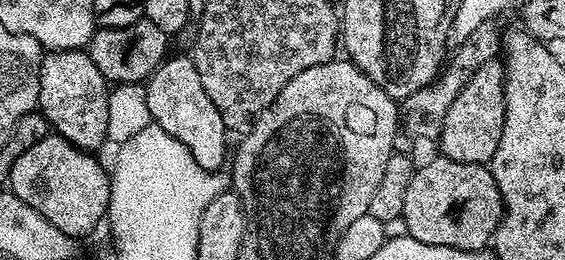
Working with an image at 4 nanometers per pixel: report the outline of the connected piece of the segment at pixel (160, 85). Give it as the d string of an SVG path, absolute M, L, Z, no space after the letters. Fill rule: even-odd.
M190 55L168 57L151 74L146 83L146 100L152 121L190 149L194 160L207 171L218 171L225 158L227 129L224 120L201 83L196 64Z

